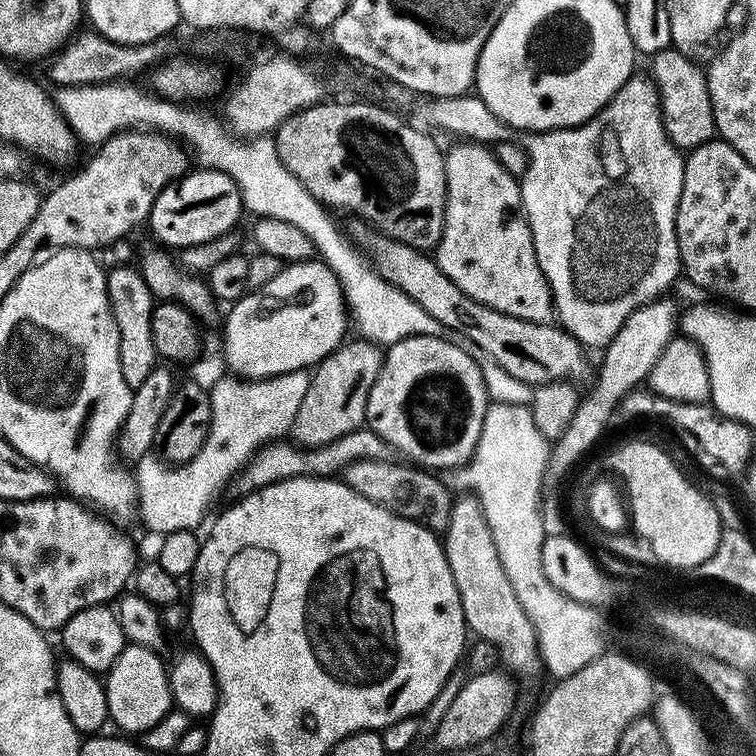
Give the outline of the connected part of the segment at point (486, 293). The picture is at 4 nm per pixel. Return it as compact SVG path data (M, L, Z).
M456 142L452 149L447 149L444 157L444 169L446 170L446 208L444 210L444 225L442 226L442 238L436 243L434 249L434 259L436 265L474 302L482 302L482 306L490 306L490 310L498 310L502 314L510 314L510 318L522 318L526 322L538 322L539 324L549 323L553 319L554 309L552 307L552 291L538 266L538 258L534 254L534 238L530 234L528 220L524 217L524 207L520 201L520 181L515 176L506 174L502 170L502 162L496 160L496 153L487 144L477 144L475 142Z

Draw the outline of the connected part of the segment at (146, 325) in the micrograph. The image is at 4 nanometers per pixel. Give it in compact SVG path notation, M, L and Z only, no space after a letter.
M123 266L107 269L106 290L110 310L114 314L114 322L118 326L118 363L122 365L122 378L126 378L126 386L135 389L142 386L156 367L158 357L154 350L153 331L150 330L150 318L158 303L150 286L146 286L146 278L139 267Z

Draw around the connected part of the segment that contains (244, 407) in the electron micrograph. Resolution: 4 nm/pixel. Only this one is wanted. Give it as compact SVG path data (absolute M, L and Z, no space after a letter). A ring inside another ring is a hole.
M301 370L266 380L227 379L211 385L212 425L202 450L198 450L190 462L173 466L155 454L149 454L134 466L138 516L152 532L163 534L199 529L216 492L223 488L225 491L236 473L242 471L265 444L289 435L310 376Z

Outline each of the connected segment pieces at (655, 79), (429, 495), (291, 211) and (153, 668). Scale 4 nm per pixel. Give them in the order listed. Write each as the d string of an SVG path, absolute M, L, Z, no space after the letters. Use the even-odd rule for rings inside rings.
M671 46L655 52L650 57L650 64L650 79L656 85L656 93L660 96L664 130L673 146L681 150L691 150L713 139L717 135L717 130L714 106L710 102L707 71L697 61L686 58L686 54Z
M363 460L344 468L342 482L350 490L362 494L362 498L370 498L370 502L394 514L407 520L426 521L429 528L443 530L448 527L454 496L447 483L436 476L439 475L408 462Z
M131 83L78 84L60 86L55 89L56 108L64 117L66 123L72 127L72 132L76 135L77 141L84 143L85 140L86 143L92 144L91 146L99 146L105 144L114 134L129 130L151 130L160 132L163 136L173 136L175 140L183 143L185 149L190 153L191 159L195 163L197 160L197 165L200 168L225 172L230 174L230 178L234 178L244 203L245 213L256 212L252 214L282 218L282 222L291 222L293 226L298 226L298 230L302 230L302 234L306 234L312 239L313 249L318 253L319 259L340 280L340 285L344 291L344 303L350 309L351 323L354 328L360 331L357 333L363 339L372 341L379 346L391 346L408 336L445 335L446 330L442 326L442 322L434 322L434 318L430 318L430 314L426 314L426 310L422 310L422 306L418 306L418 302L414 302L402 290L395 288L393 284L387 284L380 273L372 267L369 257L365 253L363 256L356 249L359 247L345 233L345 237L340 233L339 226L328 217L330 214L325 205L321 204L319 200L315 200L310 194L310 190L306 190L306 186L302 186L302 182L298 182L298 178L294 178L294 174L290 174L290 170L286 170L286 166L282 166L282 158L278 158L276 142L271 135L253 136L251 138L241 138L235 134L224 136L224 132L226 133L225 123L218 118L215 120L210 113L191 112L188 109L191 107L185 106L183 103L166 100L163 96L155 95L148 90L139 92L138 89L131 88L128 84Z
M128 644L122 654L118 654L114 666L106 673L104 689L108 703L108 719L121 728L121 733L142 734L150 730L150 726L154 726L154 722L162 722L162 718L174 706L165 661L160 661L156 655L151 648Z

